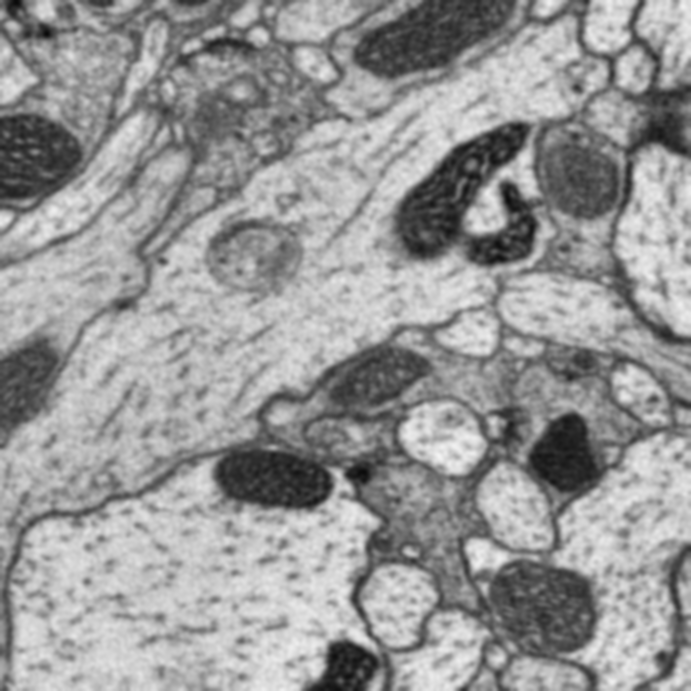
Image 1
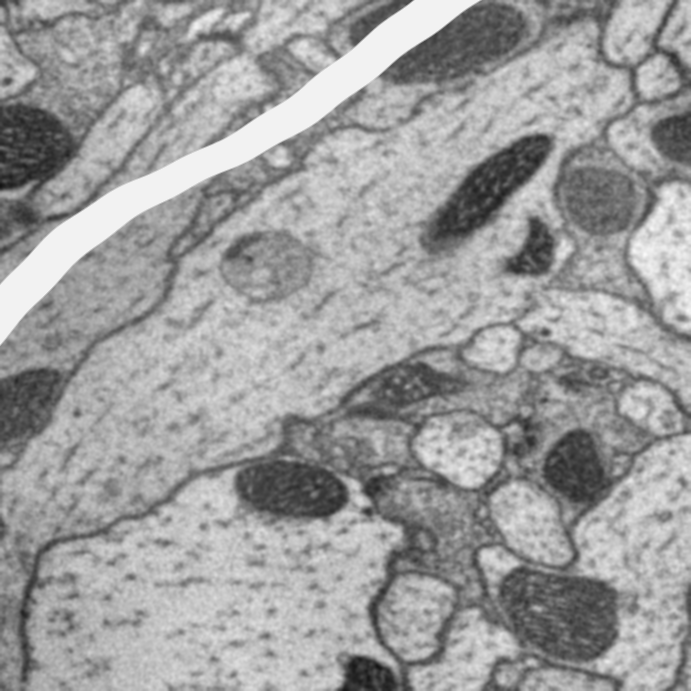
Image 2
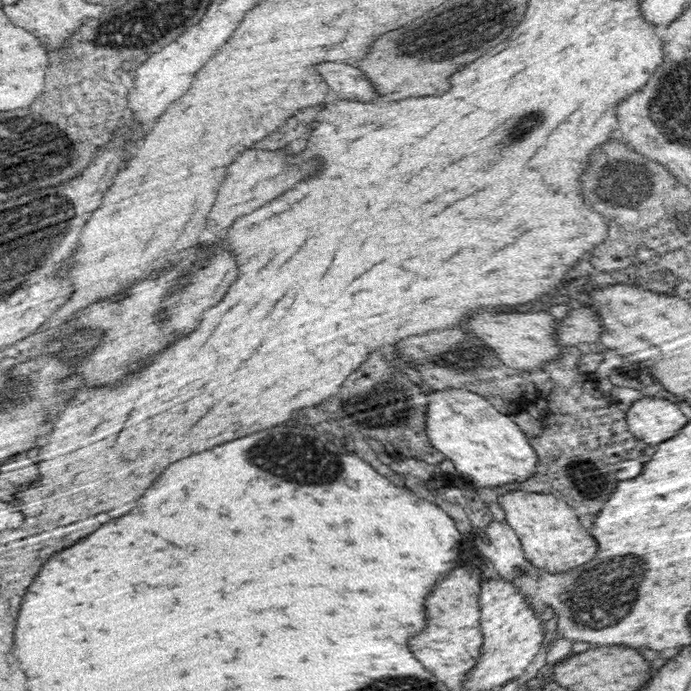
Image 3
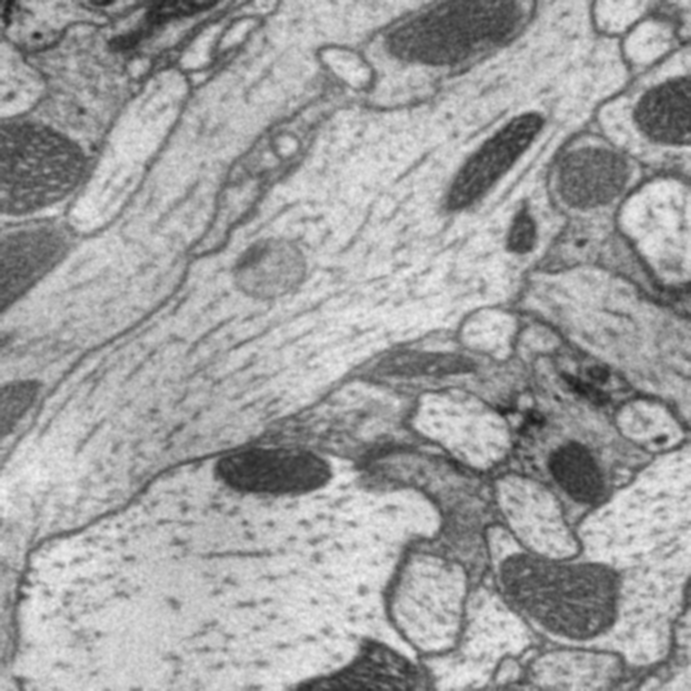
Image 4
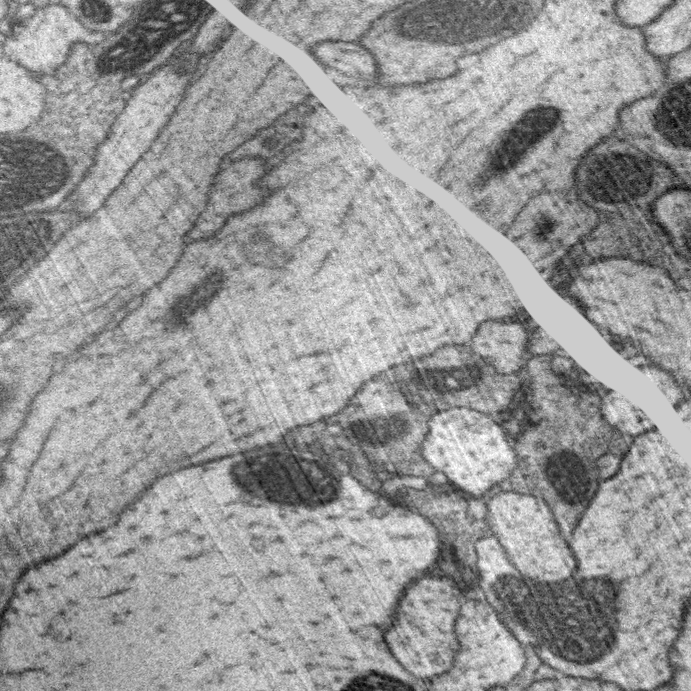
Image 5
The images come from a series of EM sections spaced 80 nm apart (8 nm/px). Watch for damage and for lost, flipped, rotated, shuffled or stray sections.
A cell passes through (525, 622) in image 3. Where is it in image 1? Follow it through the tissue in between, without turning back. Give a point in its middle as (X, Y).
(454, 652)

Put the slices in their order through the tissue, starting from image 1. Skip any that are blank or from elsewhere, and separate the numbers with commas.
1, 2, 4, 5, 3

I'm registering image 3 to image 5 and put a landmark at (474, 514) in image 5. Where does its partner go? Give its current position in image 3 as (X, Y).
(483, 505)

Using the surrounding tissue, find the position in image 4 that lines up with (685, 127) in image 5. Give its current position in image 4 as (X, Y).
(665, 126)

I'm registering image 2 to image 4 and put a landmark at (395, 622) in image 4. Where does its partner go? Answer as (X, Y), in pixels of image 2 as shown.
(389, 640)

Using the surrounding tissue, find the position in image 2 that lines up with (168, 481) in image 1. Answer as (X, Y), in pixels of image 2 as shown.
(180, 495)

